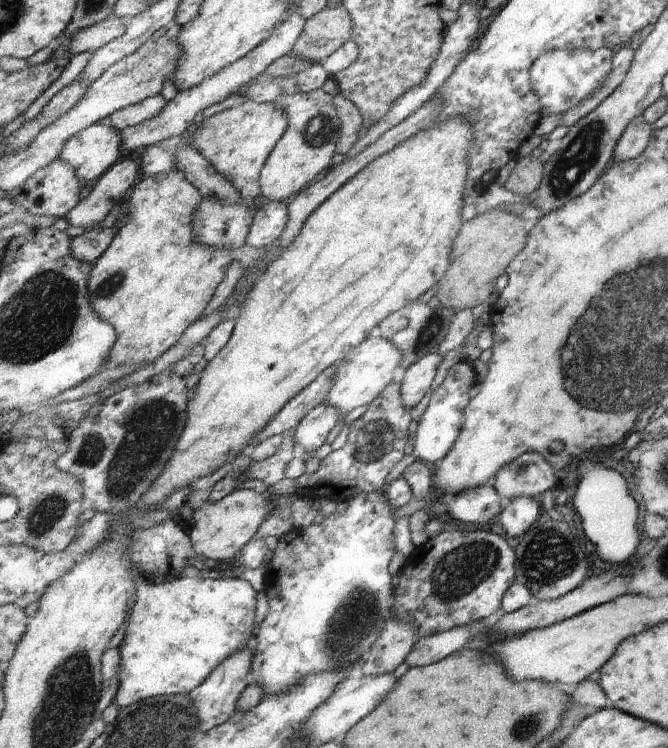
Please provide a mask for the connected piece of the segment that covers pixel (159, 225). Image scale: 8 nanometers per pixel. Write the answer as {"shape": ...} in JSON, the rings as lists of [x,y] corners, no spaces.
{"shape":[[[179,169],[142,176],[133,186],[126,204],[131,220],[115,234],[111,246],[95,263],[90,278],[95,310],[115,327],[118,334],[110,354],[110,368],[124,364],[151,364],[163,356],[199,320],[218,292],[218,286],[226,280],[230,266],[235,262],[232,252],[227,247],[206,245],[194,233],[194,213],[202,198],[200,191]]]}

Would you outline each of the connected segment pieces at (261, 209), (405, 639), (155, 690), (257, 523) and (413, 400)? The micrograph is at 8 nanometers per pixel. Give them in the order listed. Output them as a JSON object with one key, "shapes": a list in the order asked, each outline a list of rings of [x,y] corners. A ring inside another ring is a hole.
{"shapes":[[[[260,201],[246,242],[255,248],[273,244],[283,234],[289,219],[288,202]]],[[[392,608],[392,616],[388,617],[379,640],[363,656],[364,676],[386,675],[403,664],[413,645],[421,639],[414,624],[413,620],[397,619]]],[[[141,571],[136,576],[136,601],[131,610],[124,638],[119,644],[121,664],[119,690],[114,702],[120,709],[158,696],[177,696],[190,692],[229,658],[237,649],[252,644],[251,632],[257,610],[257,590],[244,579],[210,579],[197,577],[176,578],[161,584],[151,584]]],[[[247,487],[234,490],[221,500],[206,500],[194,511],[188,522],[188,531],[194,549],[202,558],[211,558],[220,563],[230,564],[233,556],[255,536],[266,520],[272,506],[271,500],[258,490]]],[[[439,353],[428,354],[405,370],[401,383],[403,404],[408,411],[413,410],[423,398],[430,394],[435,382],[435,372],[442,358]]]]}

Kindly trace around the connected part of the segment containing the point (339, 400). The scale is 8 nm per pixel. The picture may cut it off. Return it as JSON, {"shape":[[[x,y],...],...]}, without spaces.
{"shape":[[[367,338],[353,354],[337,364],[338,376],[325,403],[336,406],[342,412],[342,420],[347,412],[355,410],[357,406],[368,407],[395,380],[393,372],[402,367],[403,361],[403,351],[391,338]]]}

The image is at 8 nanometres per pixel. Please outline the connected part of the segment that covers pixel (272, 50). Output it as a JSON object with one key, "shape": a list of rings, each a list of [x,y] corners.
{"shape":[[[297,11],[281,25],[262,45],[257,46],[245,58],[240,58],[237,62],[230,64],[230,66],[223,67],[218,73],[212,77],[203,79],[199,84],[196,84],[190,89],[185,89],[169,101],[163,110],[153,118],[139,123],[138,125],[124,128],[120,132],[122,138],[122,146],[125,155],[131,152],[137,152],[149,145],[157,144],[158,142],[181,137],[193,130],[193,124],[197,116],[205,108],[219,104],[223,100],[227,100],[231,94],[236,94],[238,91],[251,82],[251,78],[263,75],[276,60],[284,56],[293,54],[295,45],[303,34],[306,22],[308,20]]]}

